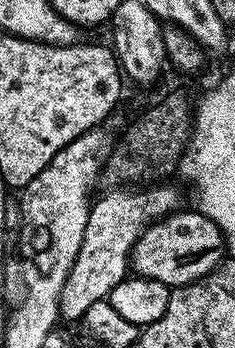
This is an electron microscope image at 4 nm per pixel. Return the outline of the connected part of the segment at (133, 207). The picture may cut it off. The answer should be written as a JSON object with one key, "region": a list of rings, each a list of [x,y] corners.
{"region":[[[151,184],[146,188],[111,188],[106,191],[108,194],[101,195],[100,193],[92,201],[89,224],[85,224],[85,236],[81,240],[81,252],[77,252],[77,260],[73,260],[71,274],[65,280],[65,288],[61,290],[60,319],[68,318],[69,321],[78,323],[85,316],[85,312],[89,312],[92,304],[110,299],[113,288],[117,288],[117,284],[121,284],[123,279],[128,277],[131,250],[139,243],[149,223],[152,220],[162,220],[168,214],[173,214],[180,209],[181,202],[179,202],[178,192],[167,185],[171,184]]]}

